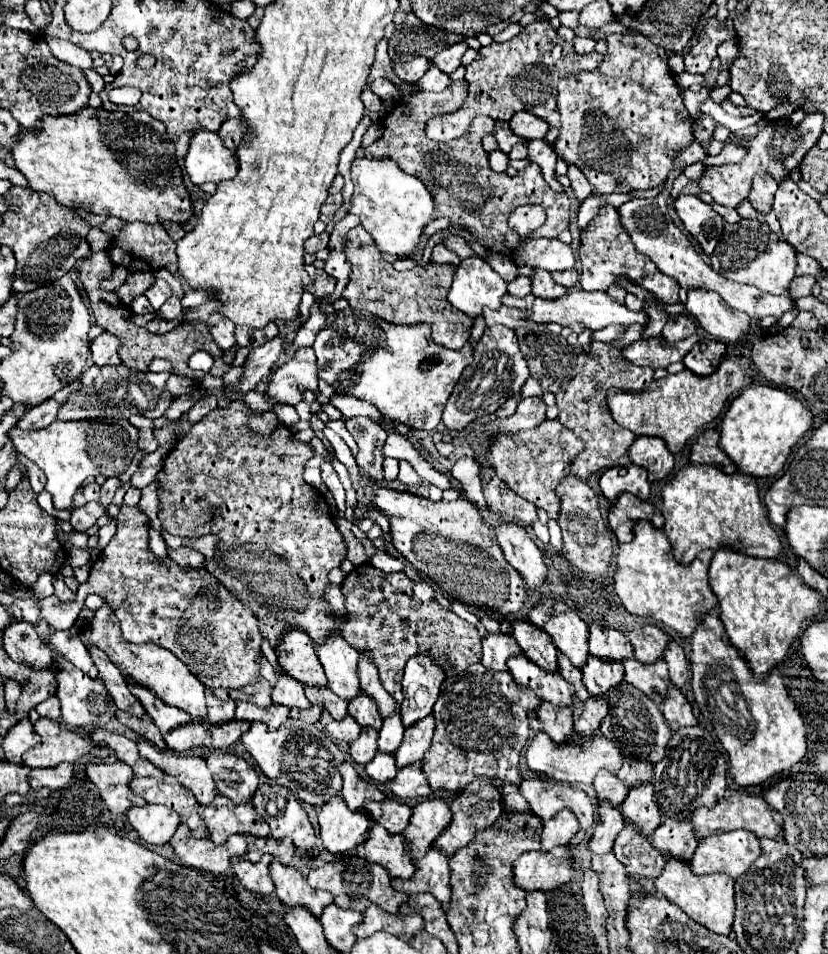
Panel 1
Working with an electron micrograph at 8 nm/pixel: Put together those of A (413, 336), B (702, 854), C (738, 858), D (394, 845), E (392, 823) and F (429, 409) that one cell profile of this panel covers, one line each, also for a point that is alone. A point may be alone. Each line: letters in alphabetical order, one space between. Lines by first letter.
A F
B C
D
E

